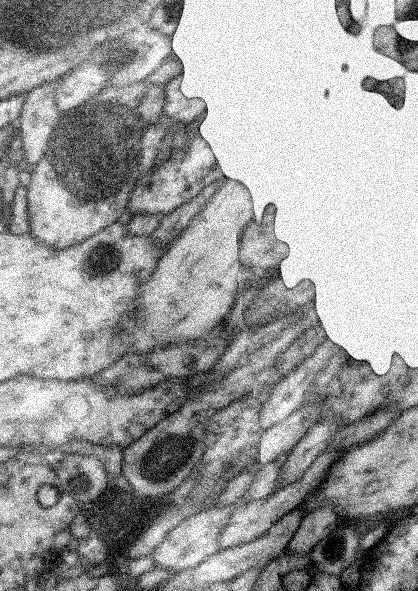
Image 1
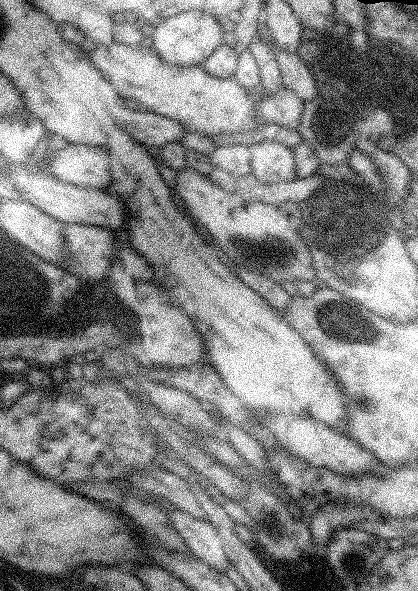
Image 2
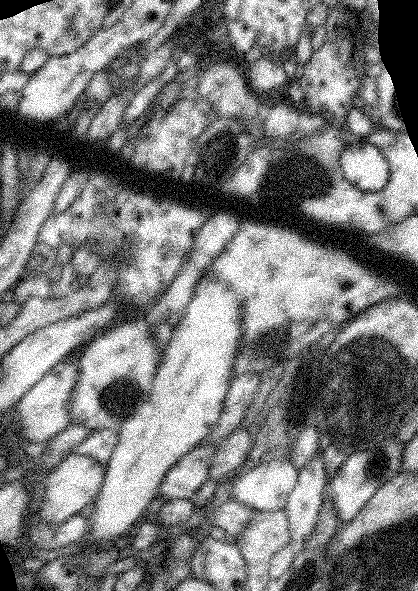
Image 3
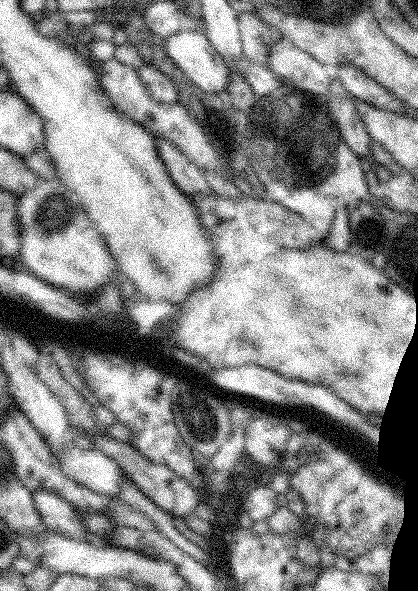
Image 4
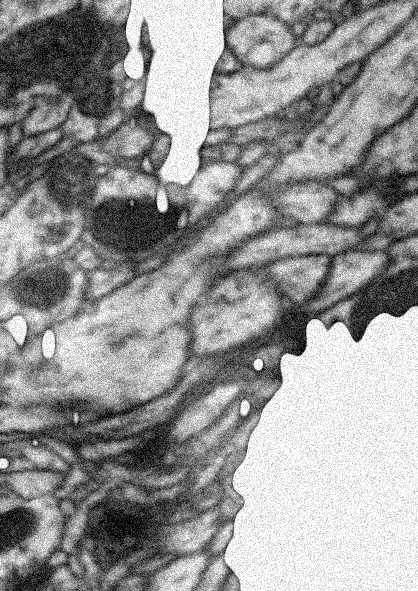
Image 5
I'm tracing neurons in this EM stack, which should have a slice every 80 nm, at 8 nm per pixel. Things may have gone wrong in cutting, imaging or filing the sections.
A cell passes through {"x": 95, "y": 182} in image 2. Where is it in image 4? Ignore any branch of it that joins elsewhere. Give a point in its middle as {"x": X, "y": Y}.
{"x": 9, "y": 122}

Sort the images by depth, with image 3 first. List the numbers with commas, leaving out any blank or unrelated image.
3, 4, 1, 2, 5

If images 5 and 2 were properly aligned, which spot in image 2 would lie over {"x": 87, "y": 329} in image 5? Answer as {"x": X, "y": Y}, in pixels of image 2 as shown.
{"x": 302, "y": 350}

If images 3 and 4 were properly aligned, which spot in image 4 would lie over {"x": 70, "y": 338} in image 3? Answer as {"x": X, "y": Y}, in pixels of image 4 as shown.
{"x": 4, "y": 277}

